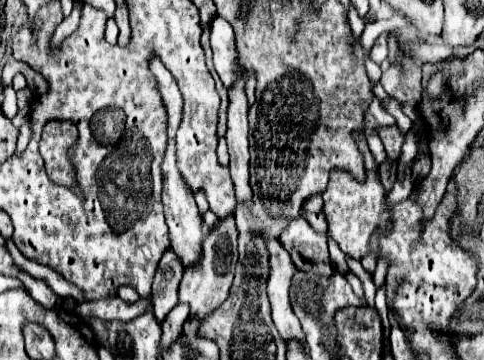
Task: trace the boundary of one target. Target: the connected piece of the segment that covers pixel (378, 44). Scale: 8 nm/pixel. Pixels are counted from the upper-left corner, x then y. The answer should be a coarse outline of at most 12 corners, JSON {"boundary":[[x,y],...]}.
{"boundary":[[386,34],[374,42],[370,58],[376,64],[388,56]]}

